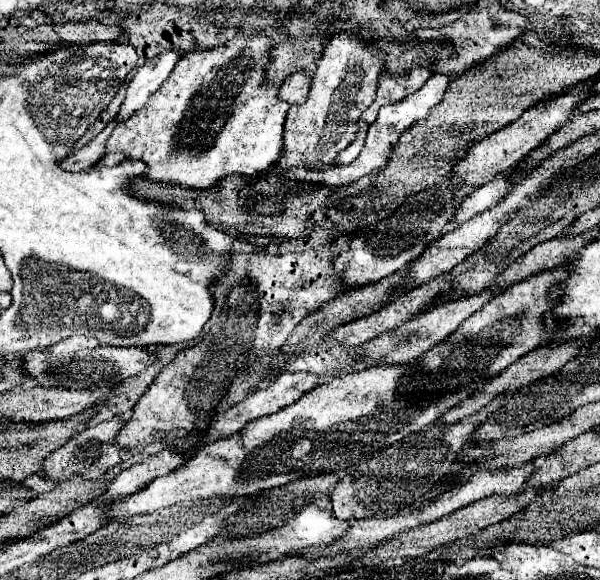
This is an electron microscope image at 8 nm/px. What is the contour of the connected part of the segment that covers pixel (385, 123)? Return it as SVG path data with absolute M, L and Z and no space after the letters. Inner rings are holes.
M433 74L431 80L427 80L417 92L413 92L405 100L397 102L395 106L381 108L379 120L375 120L367 130L367 140L365 140L365 146L363 146L363 152L359 154L359 158L351 166L333 166L329 170L329 182L333 182L333 186L347 186L347 184L351 184L351 182L355 182L355 180L359 180L359 178L363 178L367 174L379 174L381 170L385 170L387 164L389 164L389 158L393 156L393 150L395 150L395 144L397 144L399 136L407 128L411 128L417 120L427 116L435 106L441 104L441 98L443 98L447 86L449 86L447 76Z

